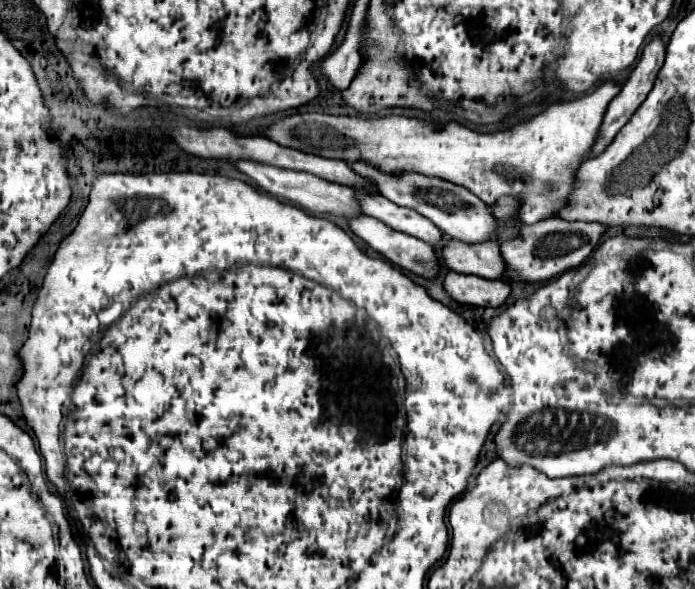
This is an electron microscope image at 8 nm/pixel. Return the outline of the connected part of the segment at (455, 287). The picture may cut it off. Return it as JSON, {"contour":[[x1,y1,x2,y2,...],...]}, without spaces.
{"contour":[[448,271,444,279,444,291,458,303,478,307,500,307,510,295,510,283]]}

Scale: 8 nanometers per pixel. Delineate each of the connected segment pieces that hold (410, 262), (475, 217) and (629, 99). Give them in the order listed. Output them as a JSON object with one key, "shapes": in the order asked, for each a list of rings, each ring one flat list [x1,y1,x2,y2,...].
{"shapes":[[[360,215,360,217,352,217,348,219,348,225,350,229,360,237,364,239,374,251,378,251,380,255,384,255,388,261,392,261,394,265,410,271,410,273,416,273,420,277,426,277,426,279,434,279,438,277,438,257,436,257,436,251,432,245,420,241,418,237,412,237,412,235,406,235,406,233,400,233,400,231,394,231,392,227,388,227,386,223,382,223,380,219,374,219,370,215]],[[346,161,348,167,360,175,372,181,372,185,378,189,380,195,388,197,390,201,394,201,396,205,402,207,410,207,414,211,418,211,420,215,424,215,426,219,430,219,442,233,456,237,460,241,468,241,468,243,476,243,476,241,504,241,504,237,512,237,512,233,516,233,516,225,520,225,520,221,510,221,504,229,496,231,498,223,492,217,488,205,484,201,480,201,476,195,468,193,468,189,452,185,448,181,442,181,438,177,426,177,422,173,414,173,414,171,402,171,402,173,386,173,380,171,378,167,370,165,368,161]],[[654,39,652,43,648,43,646,45,646,49,644,49,644,53,642,53,642,57,640,57,640,61,638,61,638,65,636,65,636,69,632,71,632,75,630,75,630,79,626,81,626,85,622,87,622,91,610,101,610,105,608,105,608,111,606,111,606,115,604,115,604,121,602,121,602,127,600,127,600,131,598,131,598,139,596,139,596,143,594,143,594,147,592,147,592,153,590,153,590,159,594,159,594,157,598,157,612,141,614,141,614,137,616,137,616,133,630,121,630,117,636,113,636,109,644,103,644,99,648,97,648,93,652,91,652,87,654,87,654,81,656,81,656,75,658,75,658,71,660,71,660,67,662,67,662,63,664,63,664,43,660,41,660,39]]]}

